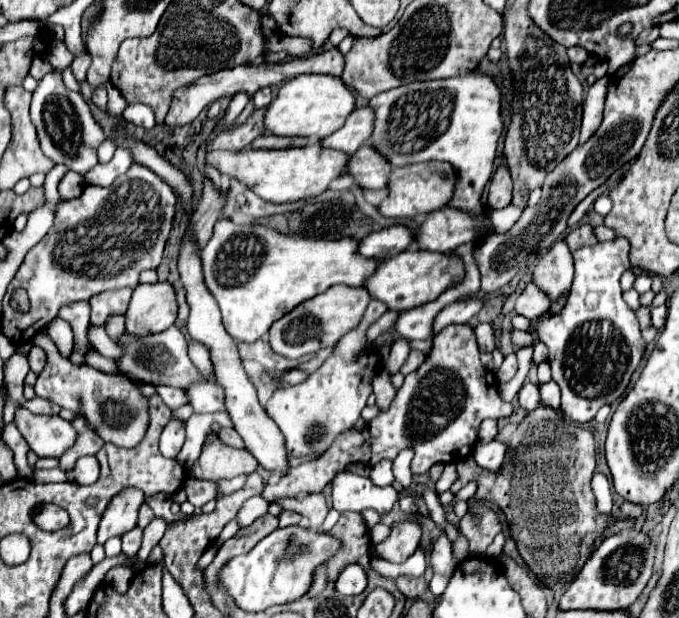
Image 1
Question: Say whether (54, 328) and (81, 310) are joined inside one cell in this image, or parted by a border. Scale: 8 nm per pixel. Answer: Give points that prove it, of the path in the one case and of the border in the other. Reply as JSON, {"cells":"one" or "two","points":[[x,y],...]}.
{"cells":"two","points":[[59,316],[62,319],[64,319],[64,321],[67,321],[70,324],[71,329],[73,330],[74,346],[71,357],[69,359]]}

